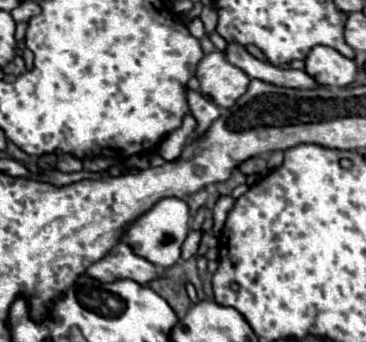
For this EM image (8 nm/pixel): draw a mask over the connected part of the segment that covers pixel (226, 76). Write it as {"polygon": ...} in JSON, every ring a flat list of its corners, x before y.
{"polygon":[[218,50,198,62,196,78,200,82,200,92,210,96,222,108,232,108,250,82,248,74,226,62,224,54]]}

